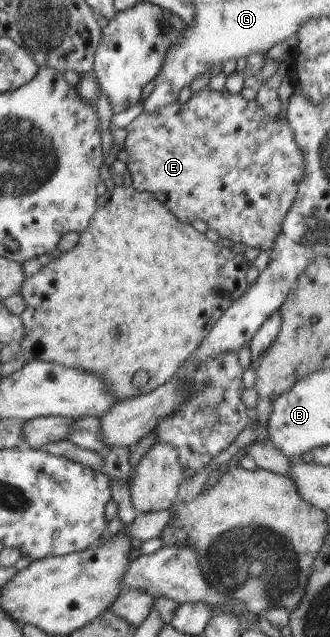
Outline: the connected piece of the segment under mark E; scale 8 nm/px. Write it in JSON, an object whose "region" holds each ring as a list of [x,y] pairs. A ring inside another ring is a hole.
{"region":[[[206,88],[199,92],[193,92],[186,103],[181,104],[175,101],[156,112],[145,111],[124,128],[127,131],[124,144],[124,150],[128,154],[126,166],[131,175],[132,187],[140,191],[150,192],[159,202],[163,203],[165,208],[169,209],[169,212],[176,219],[184,223],[189,224],[193,220],[203,220],[208,228],[218,232],[220,237],[229,238],[234,243],[243,242],[251,248],[269,252],[272,249],[271,246],[274,244],[275,237],[281,232],[284,216],[287,216],[287,211],[295,200],[300,180],[303,180],[304,177],[304,166],[306,164],[290,126],[286,112],[277,115],[277,117],[269,117],[256,99],[247,100],[240,93],[231,94],[225,88],[220,91]]]}

